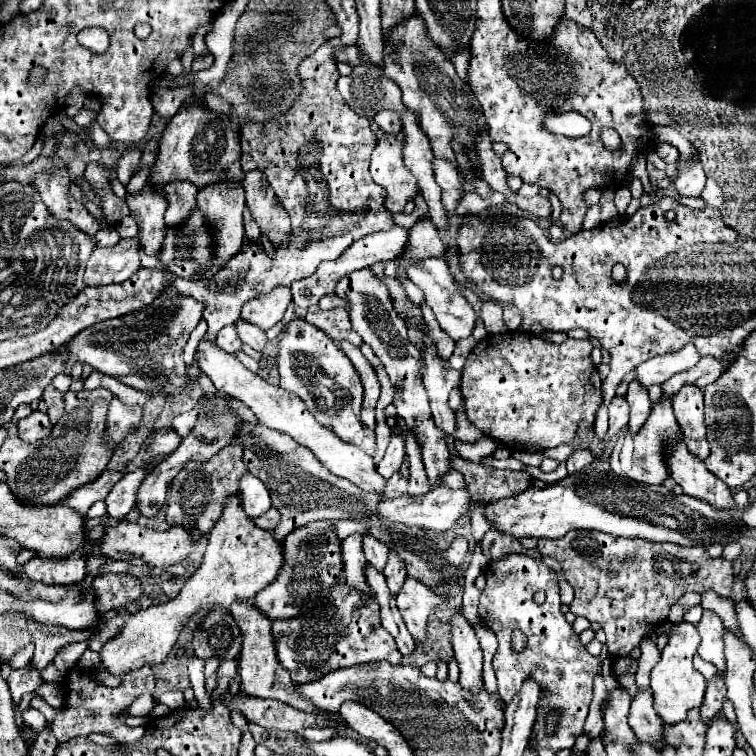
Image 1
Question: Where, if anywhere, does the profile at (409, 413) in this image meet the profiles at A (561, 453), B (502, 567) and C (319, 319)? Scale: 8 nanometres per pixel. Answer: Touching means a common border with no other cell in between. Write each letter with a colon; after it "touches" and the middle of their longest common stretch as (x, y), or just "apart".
A: apart
B: apart
C: touches (352, 326)

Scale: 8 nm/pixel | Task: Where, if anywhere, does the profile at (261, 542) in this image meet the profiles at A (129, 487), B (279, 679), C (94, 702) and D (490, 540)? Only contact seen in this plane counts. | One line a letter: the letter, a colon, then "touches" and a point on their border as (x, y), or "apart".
A: apart
B: touches (240, 601)
C: touches (136, 669)
D: apart

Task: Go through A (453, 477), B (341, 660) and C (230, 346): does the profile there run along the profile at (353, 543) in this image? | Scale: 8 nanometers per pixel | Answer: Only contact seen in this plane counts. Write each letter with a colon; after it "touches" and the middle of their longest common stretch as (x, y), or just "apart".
A: apart
B: touches (358, 592)
C: apart

